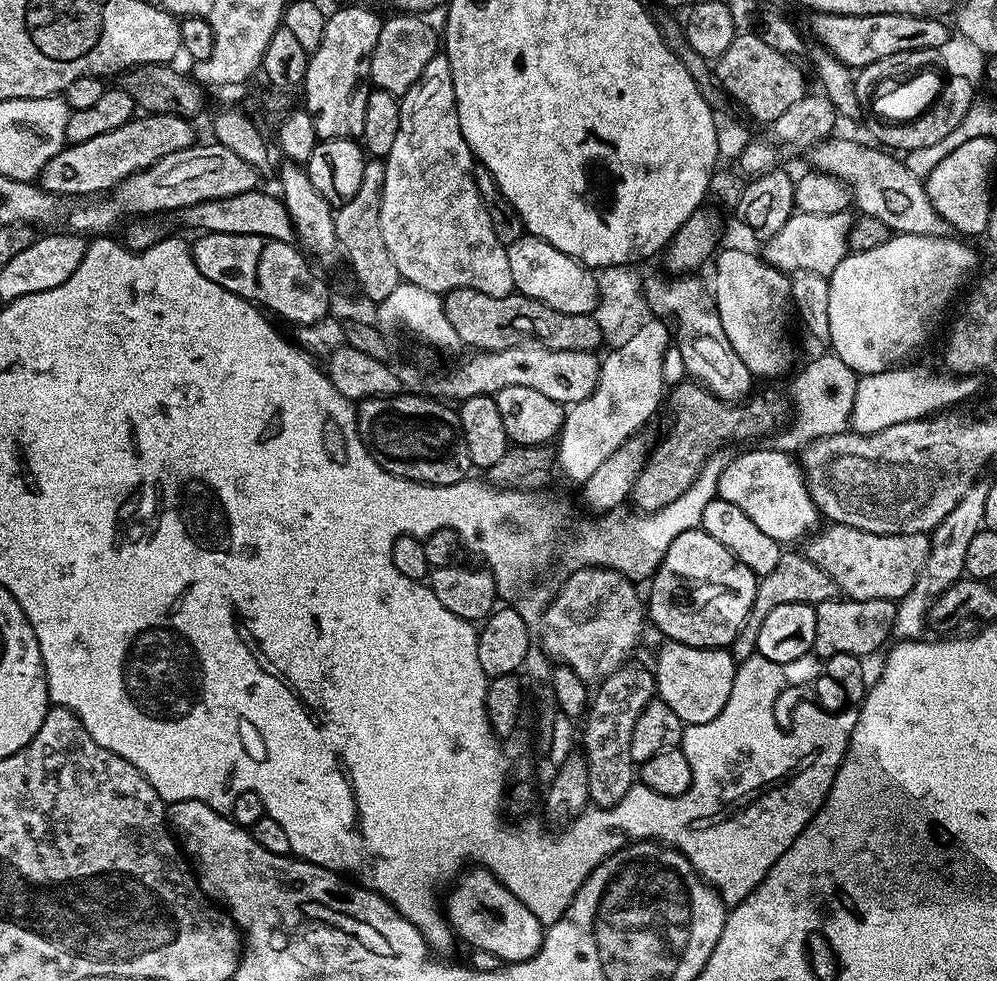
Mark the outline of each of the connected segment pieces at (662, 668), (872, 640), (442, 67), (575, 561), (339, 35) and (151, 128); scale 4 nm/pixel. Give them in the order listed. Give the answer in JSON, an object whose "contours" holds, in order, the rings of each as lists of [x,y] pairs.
{"contours":[[[[668,640],[660,648],[654,663],[656,696],[685,724],[705,724],[710,722],[726,706],[738,664],[731,651],[723,648],[695,648]]],[[[833,598],[815,605],[815,655],[827,658],[834,654],[854,654],[861,658],[868,658],[871,652],[878,651],[880,647],[883,649],[893,635],[896,605],[897,601],[894,600],[850,600],[847,598]]],[[[437,54],[430,58],[430,62],[426,62],[426,70],[422,70],[422,78],[418,78],[418,82],[414,82],[414,86],[410,86],[410,90],[406,90],[406,94],[399,97],[399,102],[400,121],[398,122],[398,134],[390,154],[383,161],[384,197],[380,203],[380,221],[382,222],[382,239],[386,242],[386,250],[390,250],[390,258],[394,258],[394,266],[398,266],[401,281],[408,281],[415,284],[415,286],[422,286],[439,294],[450,290],[458,290],[459,288],[469,288],[494,298],[513,295],[514,289],[510,278],[510,262],[508,261],[507,247],[502,242],[498,242],[498,238],[494,234],[494,226],[490,226],[490,214],[486,214],[486,206],[478,194],[476,183],[472,177],[474,157],[458,122],[458,110],[456,109],[456,99],[454,98],[454,82],[452,81],[452,71],[450,70],[450,62],[447,56]]],[[[720,450],[713,452],[694,478],[694,482],[686,491],[678,494],[674,502],[662,506],[662,510],[635,514],[636,516],[631,516],[630,513],[624,512],[625,510],[613,510],[596,518],[589,532],[580,532],[573,538],[572,549],[568,552],[569,558],[572,559],[571,567],[573,569],[585,566],[613,568],[615,572],[621,572],[626,579],[633,582],[647,581],[662,562],[670,542],[674,542],[678,534],[700,527],[707,504],[717,499],[716,486],[726,463],[724,454]]],[[[360,4],[340,8],[328,16],[322,42],[309,55],[302,85],[302,107],[310,114],[310,122],[314,122],[320,140],[359,141],[370,91],[370,58],[374,46],[378,46],[381,23],[382,16]]],[[[140,114],[126,121],[110,134],[98,134],[87,142],[66,146],[41,170],[38,177],[40,187],[56,196],[87,196],[111,193],[130,174],[138,174],[154,166],[166,154],[192,147],[197,139],[191,119],[180,116]]]]}

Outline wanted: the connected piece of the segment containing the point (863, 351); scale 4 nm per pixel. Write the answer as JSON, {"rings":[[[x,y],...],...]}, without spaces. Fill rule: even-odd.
{"rings":[[[908,233],[904,235],[892,234],[889,235],[886,242],[882,242],[882,246],[874,246],[874,250],[852,252],[845,256],[842,263],[834,270],[834,274],[828,277],[828,285],[830,286],[830,326],[828,327],[827,339],[829,341],[832,340],[831,351],[834,355],[842,358],[842,362],[846,362],[846,366],[850,366],[860,376],[878,374],[879,372],[885,372],[891,368],[903,365],[907,361],[904,360],[907,356],[914,355],[916,348],[922,347],[935,334],[936,327],[939,326],[940,319],[943,318],[944,311],[948,308],[948,303],[955,298],[956,291],[964,284],[964,279],[975,270],[976,252],[968,244],[971,243],[965,242],[960,238],[953,238],[951,235],[930,237],[915,236]]]}

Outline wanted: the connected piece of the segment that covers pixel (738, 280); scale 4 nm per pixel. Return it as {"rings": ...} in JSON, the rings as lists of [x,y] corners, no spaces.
{"rings":[[[721,247],[715,253],[714,265],[716,264],[716,273],[712,276],[712,284],[710,280],[710,295],[716,301],[716,313],[722,322],[722,330],[726,334],[726,338],[730,342],[730,346],[734,350],[734,354],[738,354],[738,358],[742,358],[742,362],[746,362],[748,369],[752,371],[753,377],[760,378],[760,376],[780,376],[792,364],[792,344],[788,341],[788,312],[790,316],[790,309],[792,308],[792,281],[783,272],[772,267],[771,264],[765,262],[759,255],[756,256],[752,252],[743,252],[740,248],[724,248]]]}

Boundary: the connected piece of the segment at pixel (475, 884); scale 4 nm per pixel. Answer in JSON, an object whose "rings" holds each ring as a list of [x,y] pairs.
{"rings":[[[469,867],[459,880],[460,885],[448,896],[448,908],[446,904],[446,919],[453,933],[459,939],[461,936],[470,947],[497,956],[500,959],[497,961],[517,964],[529,960],[544,941],[545,925],[534,918],[534,914],[530,914],[530,910],[526,910],[526,906],[522,906],[487,868]]]}

